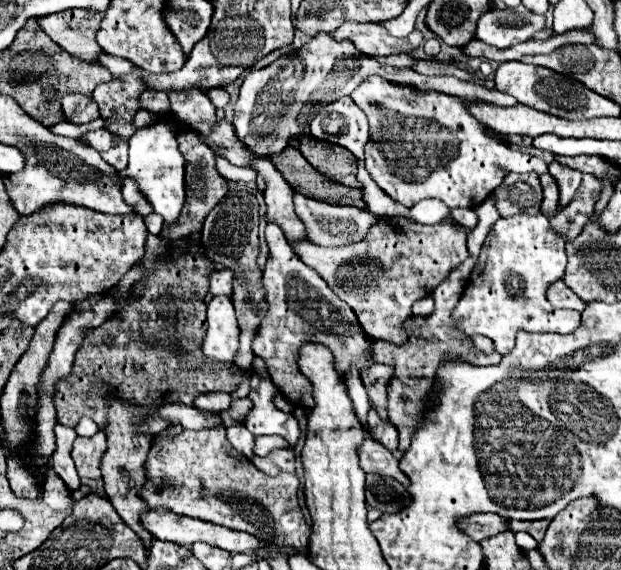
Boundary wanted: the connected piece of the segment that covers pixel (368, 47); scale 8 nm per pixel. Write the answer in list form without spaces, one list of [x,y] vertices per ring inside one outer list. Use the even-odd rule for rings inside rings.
[[[346,22],[334,32],[334,36],[338,36],[338,40],[352,40],[360,52],[366,52],[366,56],[408,54],[424,40],[420,30],[414,30],[406,38],[394,38],[380,22]]]

